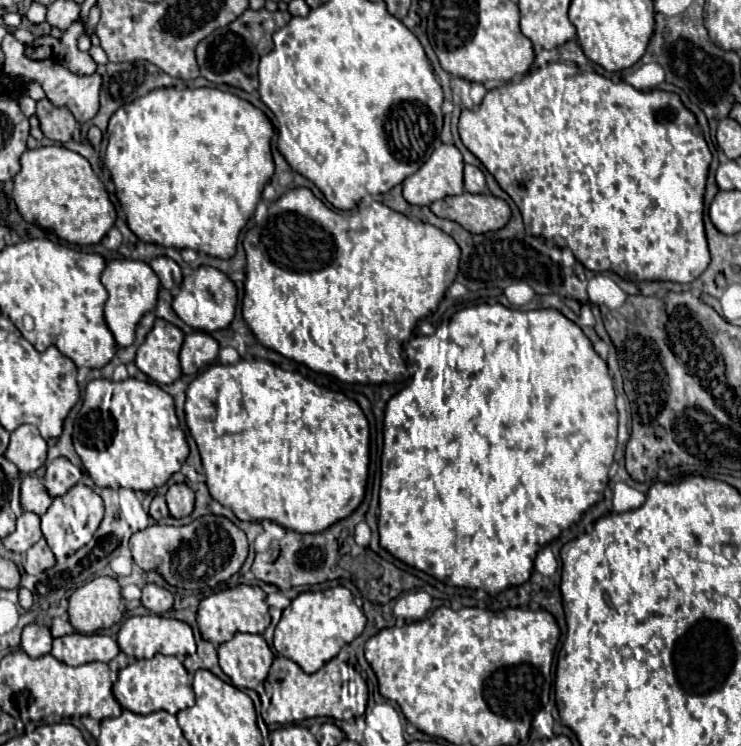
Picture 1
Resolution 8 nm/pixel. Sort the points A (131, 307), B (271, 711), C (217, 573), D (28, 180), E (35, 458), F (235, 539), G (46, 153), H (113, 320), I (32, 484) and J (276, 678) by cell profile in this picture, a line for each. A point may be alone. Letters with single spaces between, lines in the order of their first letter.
A H
B J
C F
D G
E
I

